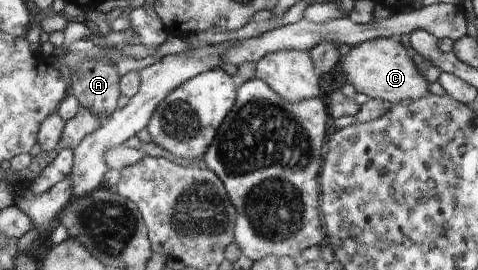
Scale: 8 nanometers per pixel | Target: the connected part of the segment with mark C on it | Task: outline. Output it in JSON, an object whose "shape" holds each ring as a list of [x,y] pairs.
{"shape":[[[376,38],[352,46],[346,55],[341,55],[340,64],[347,83],[354,85],[358,93],[370,99],[380,99],[395,104],[402,100],[417,100],[429,94],[428,81],[420,73],[415,62],[399,38]]]}

